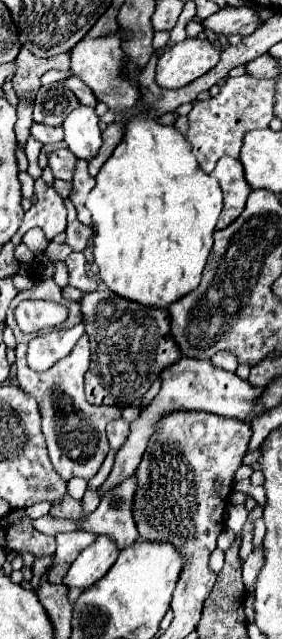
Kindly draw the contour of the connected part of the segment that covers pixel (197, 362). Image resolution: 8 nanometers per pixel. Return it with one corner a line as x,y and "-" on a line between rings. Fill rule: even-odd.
183,357
183,359
175,361
173,365
165,367
159,375
159,379
161,379
161,391
149,403
149,407
141,409
139,417
131,423
131,433
115,455
113,471
101,487
101,495
107,489
121,483
121,479
127,479
135,473
135,469
141,461
141,455
147,447
149,437
155,433
159,421
165,415
175,413
175,411
207,411
207,413
215,413
215,415
223,415
223,417
237,417
237,419
251,421
259,413
263,413
263,411
253,411
253,407
249,407
249,403
253,403
253,399
257,399
257,387
253,387
247,381
239,379
235,373
227,373
227,371
215,367
209,359

